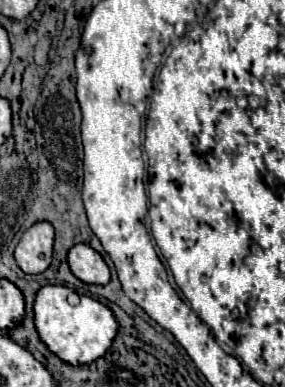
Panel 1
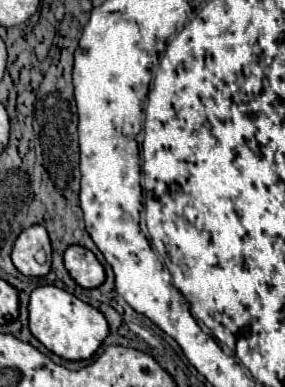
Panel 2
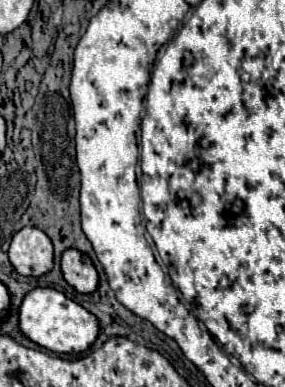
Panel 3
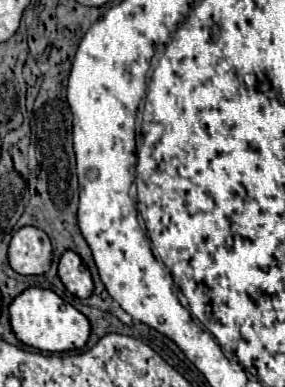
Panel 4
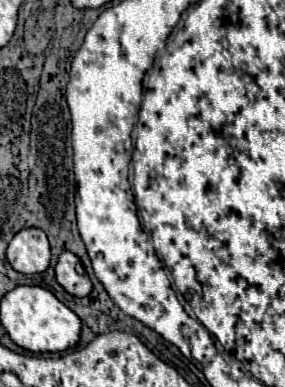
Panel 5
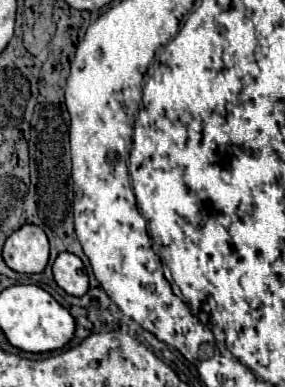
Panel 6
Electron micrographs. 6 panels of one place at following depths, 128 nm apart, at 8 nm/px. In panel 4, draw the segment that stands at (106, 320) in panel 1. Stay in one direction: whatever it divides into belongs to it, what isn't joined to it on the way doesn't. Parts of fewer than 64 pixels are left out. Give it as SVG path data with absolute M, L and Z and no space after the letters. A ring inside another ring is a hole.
M28 288L10 304L10 324L18 340L44 352L80 350L90 338L90 322L72 304L64 302L56 292L44 288Z

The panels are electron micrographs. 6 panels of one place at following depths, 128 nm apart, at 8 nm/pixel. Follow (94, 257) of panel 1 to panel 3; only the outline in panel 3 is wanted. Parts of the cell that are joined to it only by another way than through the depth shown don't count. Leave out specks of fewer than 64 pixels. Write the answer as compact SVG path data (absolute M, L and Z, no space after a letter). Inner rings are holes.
M68 248L62 254L62 272L64 280L82 294L90 294L98 288L98 272L90 256L76 248Z

